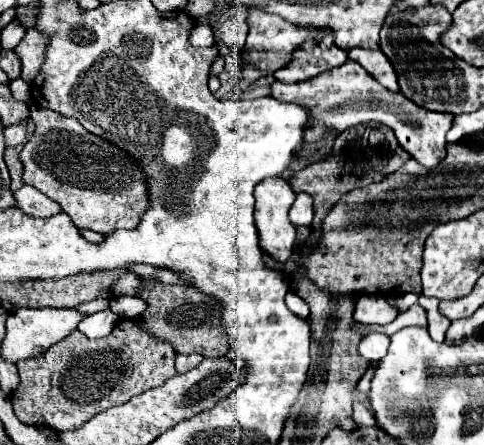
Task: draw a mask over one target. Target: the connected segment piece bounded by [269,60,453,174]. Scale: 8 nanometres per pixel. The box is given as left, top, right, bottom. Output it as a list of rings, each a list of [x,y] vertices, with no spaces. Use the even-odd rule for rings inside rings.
[[[347,60],[343,66],[327,70],[325,74],[317,74],[317,78],[309,78],[303,82],[295,82],[295,84],[273,82],[269,96],[277,98],[279,102],[305,106],[309,114],[313,114],[313,122],[309,122],[309,130],[305,132],[301,146],[297,146],[297,152],[293,152],[293,162],[289,162],[287,166],[291,174],[303,170],[313,162],[333,158],[335,138],[347,128],[357,126],[361,122],[379,122],[389,126],[395,132],[401,148],[409,152],[411,158],[421,162],[421,166],[425,168],[433,168],[437,166],[437,162],[441,162],[441,158],[445,158],[445,150],[447,150],[445,134],[453,124],[453,116],[423,110],[415,106],[411,100],[407,100],[401,92],[389,92],[353,60]],[[317,142],[323,142],[323,144],[313,152],[313,156],[309,158],[301,156],[303,146],[317,144]]]

